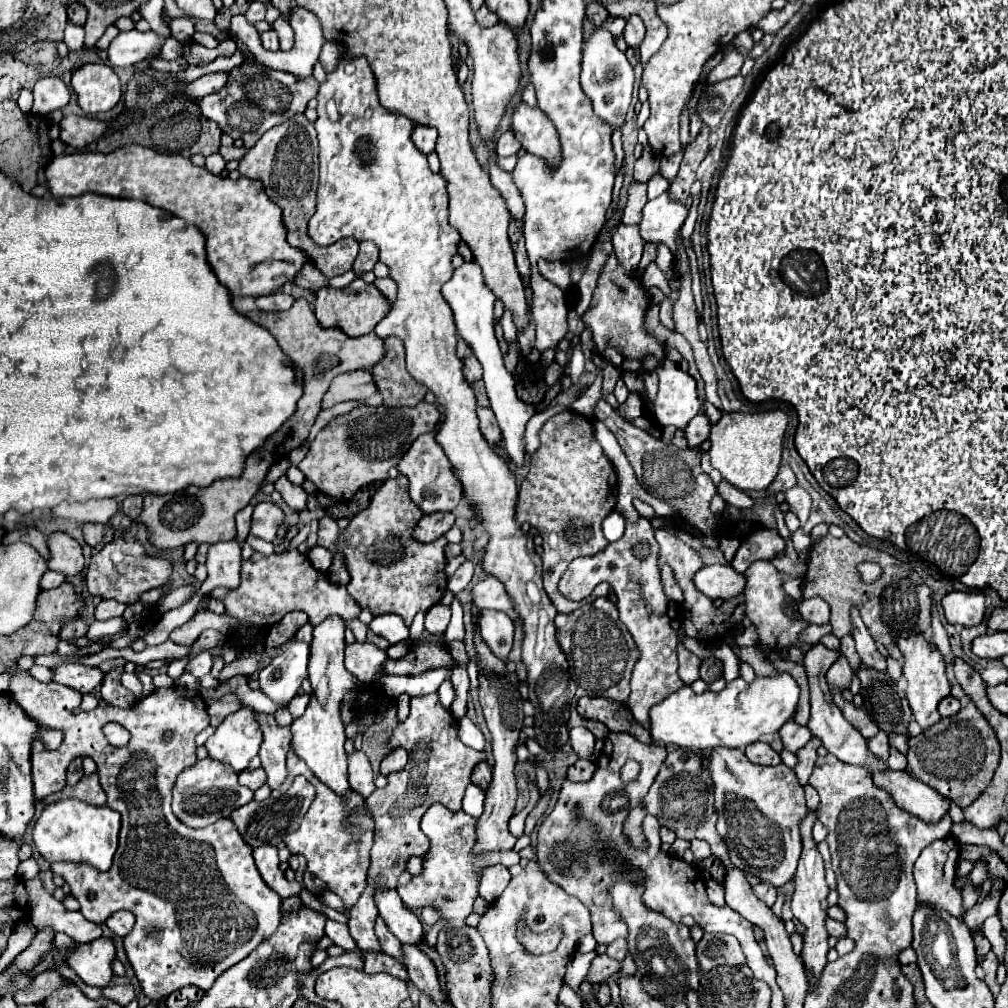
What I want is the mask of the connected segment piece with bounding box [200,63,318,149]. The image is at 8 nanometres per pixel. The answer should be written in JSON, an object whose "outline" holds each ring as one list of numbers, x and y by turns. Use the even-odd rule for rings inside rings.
{"outline":[[244,63,230,71,230,79,218,93,200,99,200,111,210,121,216,121,220,129,232,139,242,139,244,147,250,149,268,129,288,121,296,113,304,113,306,103,316,97,318,81,308,77,304,81,284,71,274,71,260,63]]}

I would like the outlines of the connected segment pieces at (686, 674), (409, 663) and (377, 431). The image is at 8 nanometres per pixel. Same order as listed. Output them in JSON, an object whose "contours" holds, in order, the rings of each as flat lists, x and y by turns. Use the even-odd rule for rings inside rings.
{"contours":[[[682,643,677,645,677,657,678,657,678,675,682,679,684,685,692,685,700,675,698,675,698,669,700,669,700,659,690,653,688,649,684,649]],[[412,643,404,659,400,661,388,659,384,663,384,669,388,673,398,673,398,675,422,675,424,671,436,667,454,667,454,659,450,657,450,651,438,645,416,645,416,643]],[[420,401,416,407,372,407,358,405,346,415,334,417,310,443,308,455,298,463,298,469,310,477,320,493,334,501,348,501,352,495,374,481,384,481,388,469,396,467,412,441,434,429,440,419,436,403]]]}

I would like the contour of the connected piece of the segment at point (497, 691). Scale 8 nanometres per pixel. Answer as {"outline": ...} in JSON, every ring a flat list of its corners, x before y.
{"outline":[[472,611,472,623,474,623,474,649,476,649,476,661,478,661,478,697,480,705,484,709,486,725,492,735,492,751,494,751,494,771,492,771,492,783,486,791,486,803,484,803,484,813,478,819,476,825,476,843,474,843,474,853,488,853,488,851,508,851,514,847,516,837,508,831,508,821,514,815,514,805,516,805,516,783,514,783,514,765,516,765,516,745,518,737,522,731,524,723,524,711,522,711,522,697,518,691,518,677,516,673,506,671,506,663,500,661,490,647,478,637,478,627,474,621]]}

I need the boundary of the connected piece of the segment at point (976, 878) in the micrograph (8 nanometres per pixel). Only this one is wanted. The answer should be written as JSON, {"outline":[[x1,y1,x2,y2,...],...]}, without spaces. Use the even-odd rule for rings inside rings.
{"outline":[[978,861,978,863,974,865,972,873,970,873,970,879,972,879,972,883,974,883,976,887,980,887,980,885,986,881,986,877,988,877,988,871,986,871,986,863,984,863,984,861]]}

